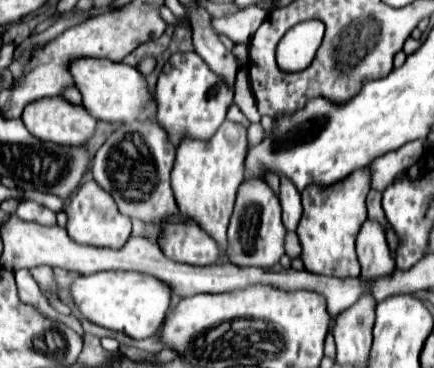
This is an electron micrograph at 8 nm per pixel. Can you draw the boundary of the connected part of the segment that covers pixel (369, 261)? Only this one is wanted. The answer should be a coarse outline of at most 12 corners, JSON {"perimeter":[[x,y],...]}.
{"perimeter":[[367,220],[357,236],[361,278],[395,272],[379,222]]}

